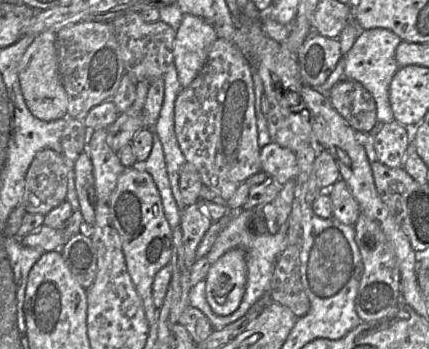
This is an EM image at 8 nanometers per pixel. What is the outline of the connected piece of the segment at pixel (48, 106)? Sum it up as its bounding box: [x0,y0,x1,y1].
[18,30,68,121]

